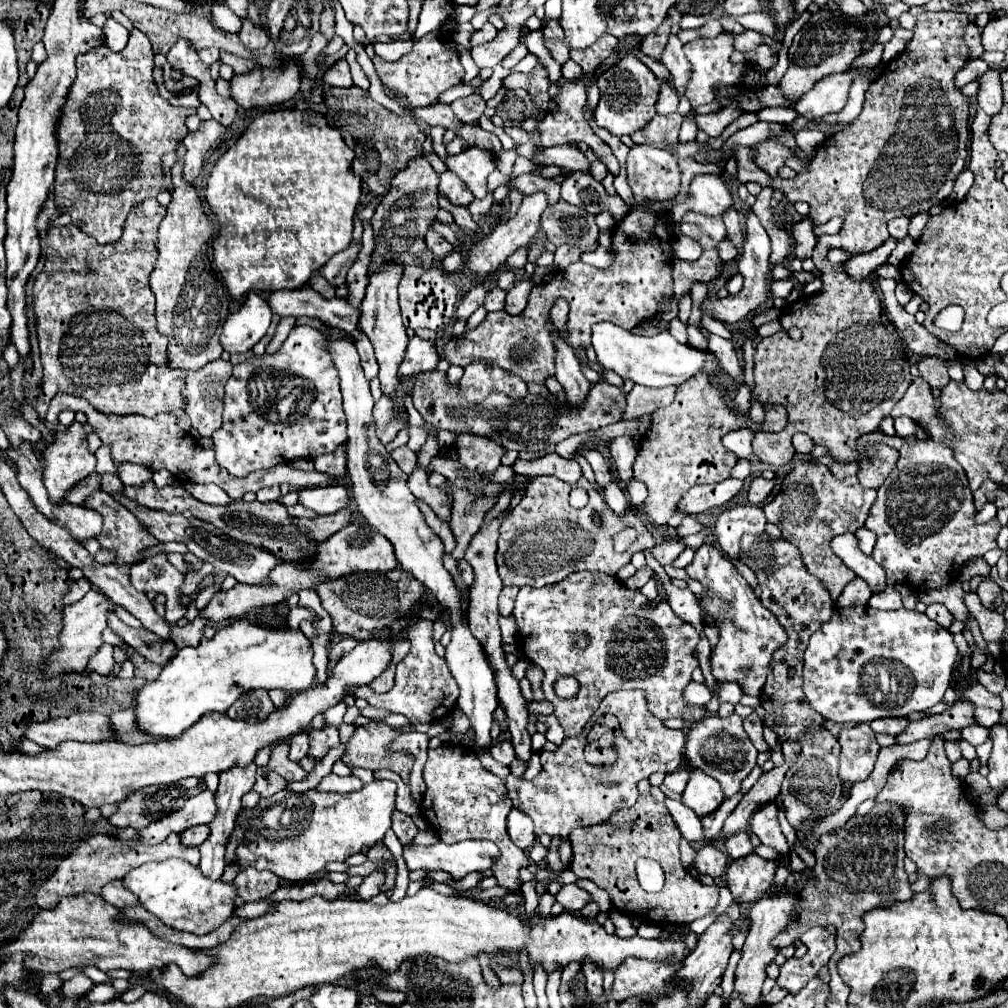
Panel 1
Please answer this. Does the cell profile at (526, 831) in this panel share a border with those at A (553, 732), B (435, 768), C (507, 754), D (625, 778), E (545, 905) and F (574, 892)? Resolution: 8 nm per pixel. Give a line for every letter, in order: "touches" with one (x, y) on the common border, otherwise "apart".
A: apart
B: touches (509, 836)
C: apart
D: touches (529, 817)
E: apart
F: apart

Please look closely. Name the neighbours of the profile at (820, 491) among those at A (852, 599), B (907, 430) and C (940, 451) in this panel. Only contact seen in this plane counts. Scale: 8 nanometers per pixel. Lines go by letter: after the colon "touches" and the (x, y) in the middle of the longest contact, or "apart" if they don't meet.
A: touches (844, 587)
B: apart
C: touches (870, 507)

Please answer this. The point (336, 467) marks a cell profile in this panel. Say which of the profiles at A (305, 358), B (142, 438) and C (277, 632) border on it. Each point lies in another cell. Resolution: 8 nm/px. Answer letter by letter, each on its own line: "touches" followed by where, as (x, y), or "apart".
A: touches (329, 452)
B: touches (326, 474)
C: apart

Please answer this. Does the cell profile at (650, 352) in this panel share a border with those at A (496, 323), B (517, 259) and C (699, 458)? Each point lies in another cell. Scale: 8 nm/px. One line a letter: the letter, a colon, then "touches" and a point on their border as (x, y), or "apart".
A: touches (607, 321)
B: apart
C: touches (695, 376)

